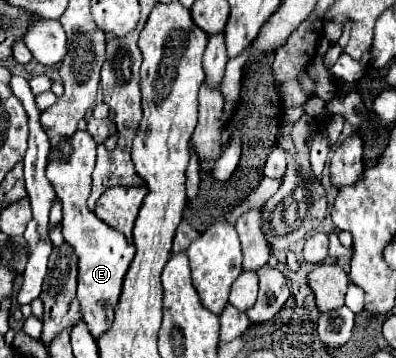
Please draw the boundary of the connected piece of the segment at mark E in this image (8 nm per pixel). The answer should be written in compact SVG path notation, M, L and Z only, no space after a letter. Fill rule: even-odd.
M77 131L71 137L67 137L67 145L71 147L69 155L63 155L59 147L51 149L47 157L45 175L63 203L63 237L79 255L77 299L81 303L81 319L87 323L89 333L95 339L99 339L113 323L113 309L119 303L123 279L131 265L131 257L135 255L135 247L127 243L127 239L119 231L103 225L103 221L99 221L95 213L87 209L97 143L87 131Z

